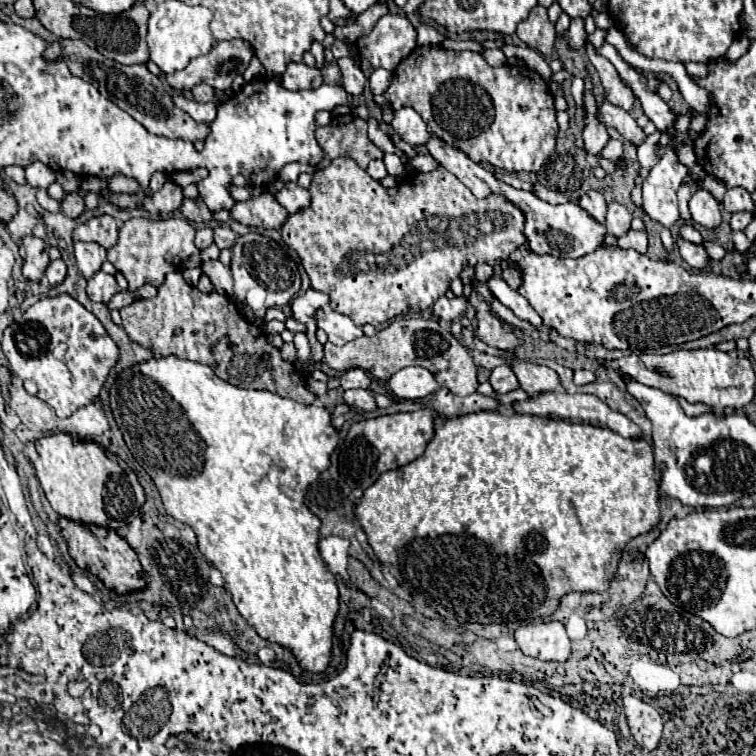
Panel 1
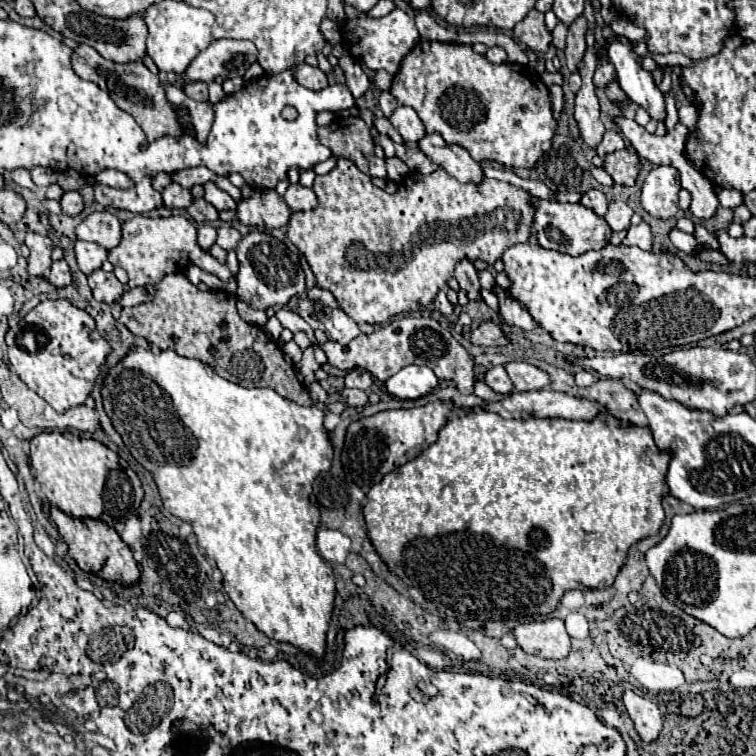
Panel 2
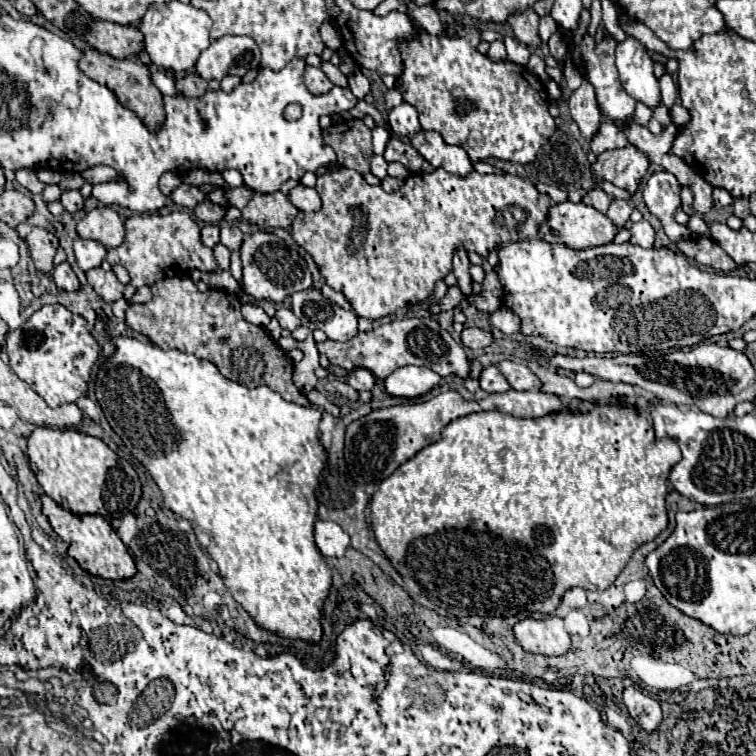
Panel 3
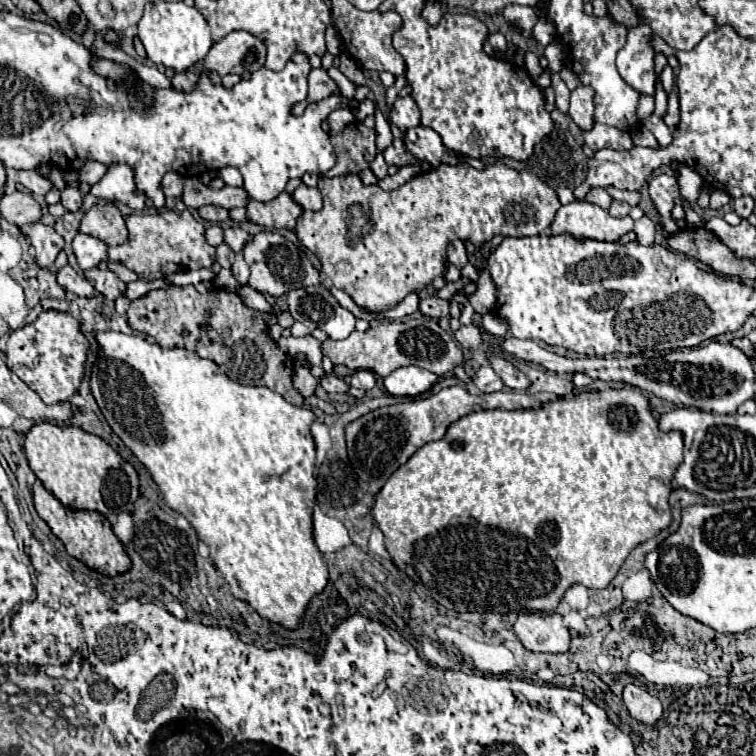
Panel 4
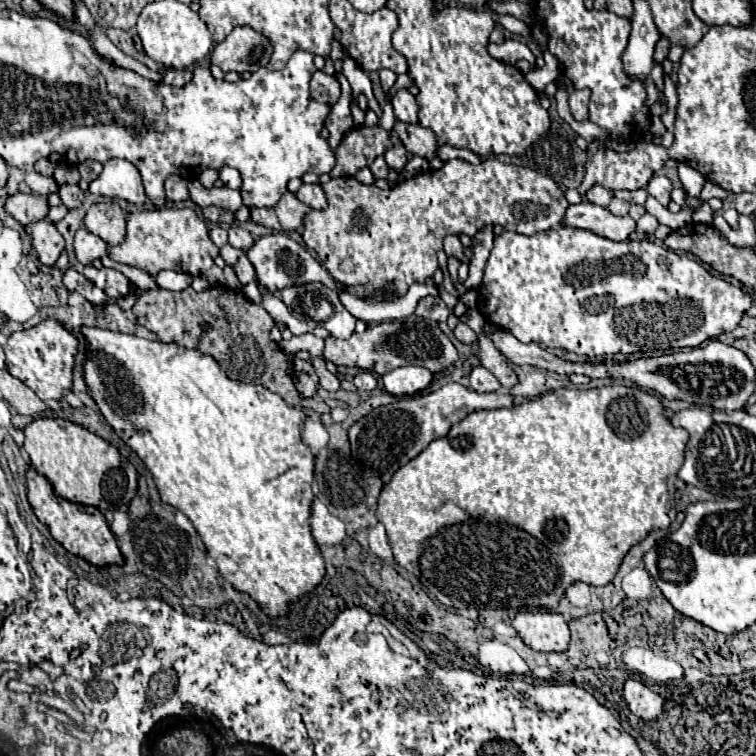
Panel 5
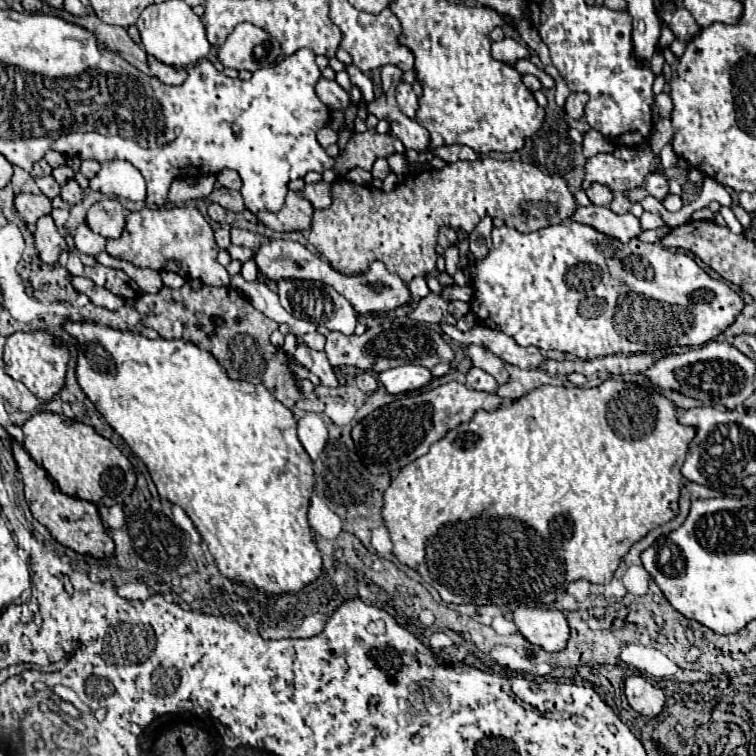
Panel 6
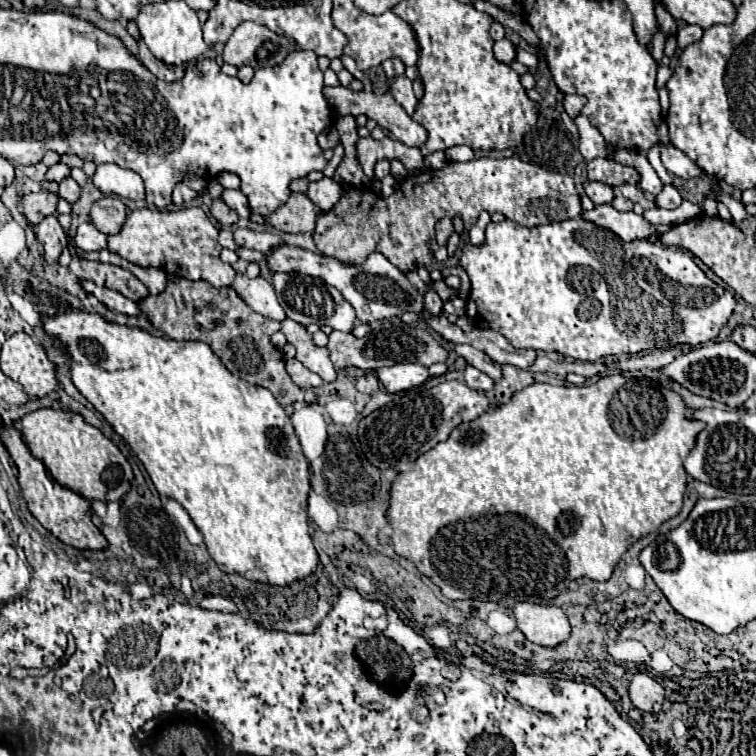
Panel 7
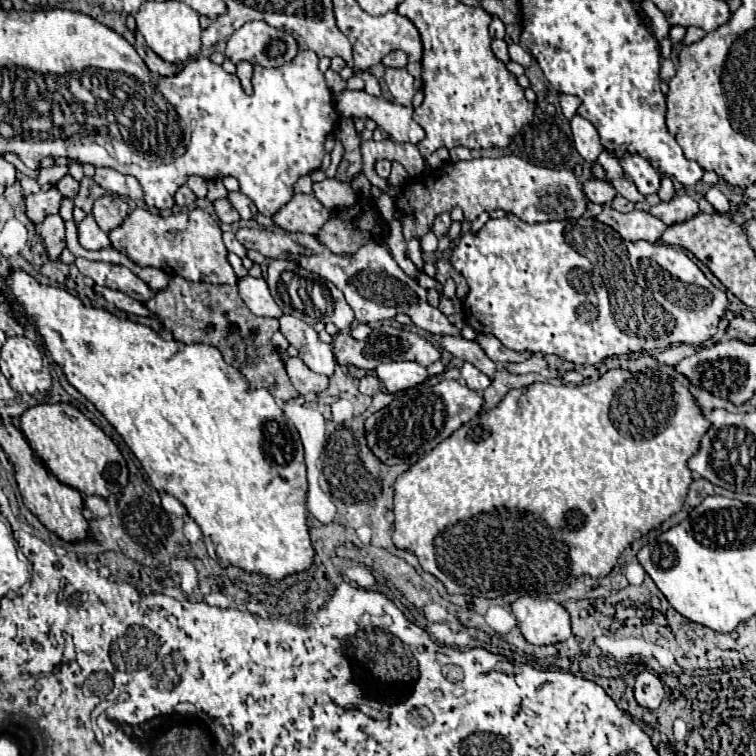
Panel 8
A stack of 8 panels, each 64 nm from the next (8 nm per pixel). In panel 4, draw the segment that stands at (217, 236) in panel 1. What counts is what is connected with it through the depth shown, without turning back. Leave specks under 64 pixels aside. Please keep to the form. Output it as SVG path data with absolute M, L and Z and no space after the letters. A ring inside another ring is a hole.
M228 226L228 228L226 228L224 242L226 242L234 252L240 252L248 240L250 240L248 232L244 232L240 226Z

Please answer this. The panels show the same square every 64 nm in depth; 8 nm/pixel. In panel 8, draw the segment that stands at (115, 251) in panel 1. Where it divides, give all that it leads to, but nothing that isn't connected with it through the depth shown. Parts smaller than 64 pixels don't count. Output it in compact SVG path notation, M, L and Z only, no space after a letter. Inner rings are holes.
M136 208L128 214L122 226L110 234L112 246L126 254L138 266L154 266L170 276L182 276L186 280L210 282L210 284L234 284L236 276L228 262L228 250L222 242L222 230L212 216L200 208L190 212L172 214L162 218L148 210Z

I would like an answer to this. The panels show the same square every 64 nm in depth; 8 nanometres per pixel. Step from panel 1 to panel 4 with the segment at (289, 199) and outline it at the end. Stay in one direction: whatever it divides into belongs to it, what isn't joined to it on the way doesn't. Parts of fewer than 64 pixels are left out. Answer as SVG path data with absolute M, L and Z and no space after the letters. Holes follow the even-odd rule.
M298 186L296 192L292 194L292 198L304 208L304 210L320 210L322 208L322 196L318 188L310 188L310 186Z

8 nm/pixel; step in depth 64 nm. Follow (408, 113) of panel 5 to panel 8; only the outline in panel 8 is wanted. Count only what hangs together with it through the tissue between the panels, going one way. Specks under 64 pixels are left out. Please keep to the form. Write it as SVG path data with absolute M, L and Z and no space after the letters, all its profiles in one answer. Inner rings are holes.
M386 68L384 80L394 100L402 106L410 106L414 98L414 78L408 74L408 70L406 68Z

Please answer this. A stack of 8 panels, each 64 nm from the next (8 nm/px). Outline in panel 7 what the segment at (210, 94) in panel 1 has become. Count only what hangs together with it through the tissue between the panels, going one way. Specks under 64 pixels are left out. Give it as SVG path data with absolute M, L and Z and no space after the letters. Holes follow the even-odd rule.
M142 38L138 40L138 56L140 56L142 64L144 64L154 76L158 76L160 80L174 82L174 80L180 80L182 74L184 74L184 66L172 66L172 64L166 64L166 62L158 60L158 58L148 50L148 46L144 44Z

